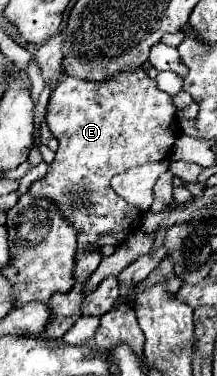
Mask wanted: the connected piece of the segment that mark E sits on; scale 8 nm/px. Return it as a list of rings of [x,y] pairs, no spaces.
[[[145,70],[119,74],[103,84],[63,76],[51,92],[47,126],[59,140],[59,150],[49,164],[47,174],[31,184],[29,194],[33,198],[53,200],[61,210],[61,216],[75,228],[79,248],[73,278],[85,282],[103,256],[101,252],[83,252],[83,246],[119,246],[141,226],[141,214],[113,192],[111,178],[129,168],[161,162],[171,156],[171,148],[181,134],[177,110],[173,108],[169,94],[161,92],[157,82],[151,80]]]

